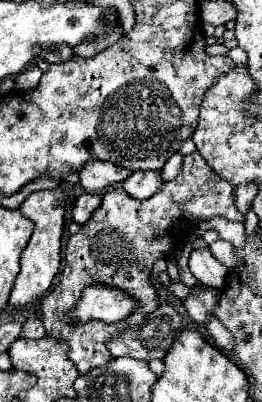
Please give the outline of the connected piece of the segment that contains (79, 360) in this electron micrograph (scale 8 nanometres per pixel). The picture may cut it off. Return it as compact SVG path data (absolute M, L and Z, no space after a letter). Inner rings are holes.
M192 152L184 156L182 174L176 180L166 182L160 192L148 200L136 200L122 188L108 188L108 192L102 194L102 204L92 214L92 218L84 222L76 234L70 236L64 252L60 282L52 294L42 300L40 310L36 312L48 336L68 342L70 360L76 364L80 374L88 374L92 368L112 362L114 358L108 352L106 342L132 324L140 324L144 316L152 314L156 306L160 306L158 294L150 282L150 272L160 258L174 260L176 250L186 242L192 224L200 224L216 216L232 222L244 220L244 216L232 204L232 192L234 186L214 174L214 170L208 168L206 160L198 152ZM88 284L112 284L112 288L128 292L128 296L136 300L136 310L120 320L120 324L66 322L66 314L76 308L80 292L84 292Z

